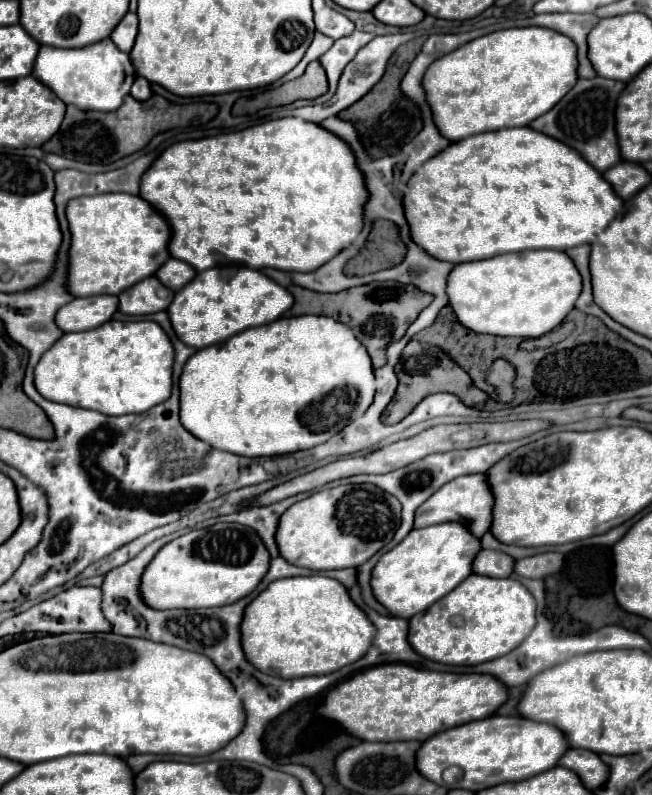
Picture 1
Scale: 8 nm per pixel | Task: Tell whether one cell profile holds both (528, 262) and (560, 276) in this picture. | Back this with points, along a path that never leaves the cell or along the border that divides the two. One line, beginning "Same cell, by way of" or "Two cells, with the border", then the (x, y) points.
Same cell, by way of (544, 272)

